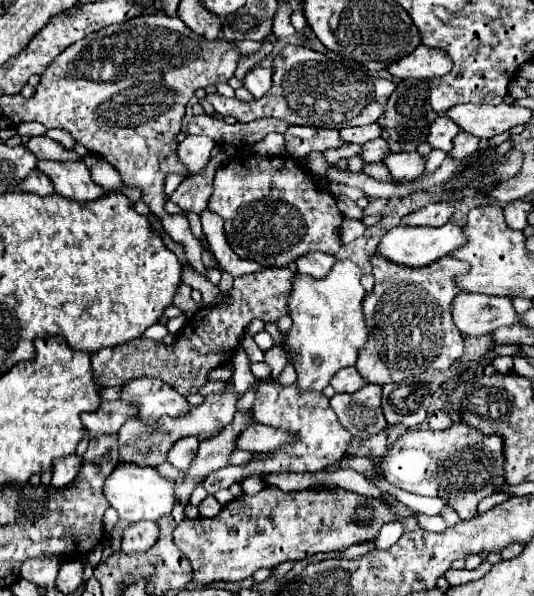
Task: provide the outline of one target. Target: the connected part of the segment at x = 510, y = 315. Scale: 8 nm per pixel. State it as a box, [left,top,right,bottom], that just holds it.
[451,292,517,336]

